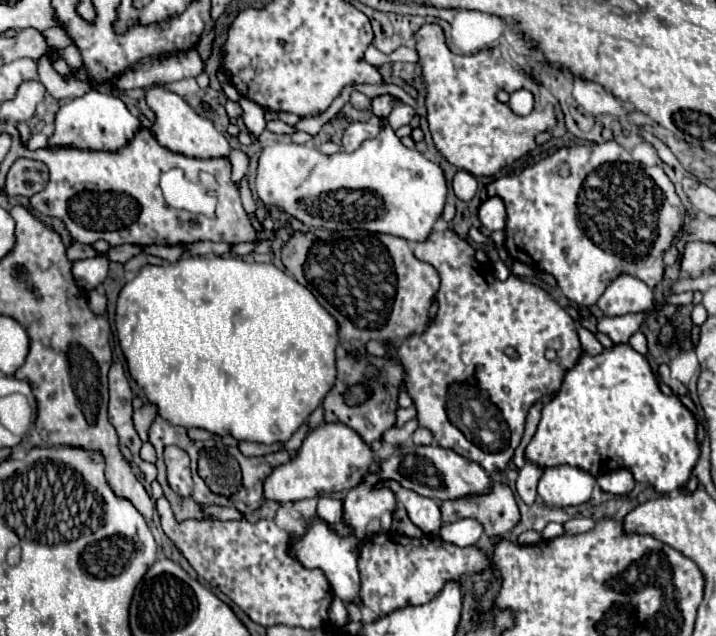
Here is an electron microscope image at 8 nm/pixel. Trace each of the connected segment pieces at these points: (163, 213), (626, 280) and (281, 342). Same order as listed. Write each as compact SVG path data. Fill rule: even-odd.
M140 128L134 140L128 142L118 152L92 152L76 148L54 148L54 150L42 148L30 152L22 148L20 156L40 160L48 166L50 182L40 194L34 194L32 198L34 210L50 218L60 218L74 242L94 244L96 240L106 240L110 246L120 244L172 246L172 244L190 244L196 240L238 244L238 242L252 242L256 238L256 230L250 226L250 220L242 208L238 188L230 180L228 158L198 160L184 154L176 154L176 168L186 166L196 166L198 170L206 168L216 178L218 206L212 218L172 208L164 200L158 180L162 170L174 168L174 152L160 146L148 128ZM84 190L86 190L86 204L70 204L70 200L82 194Z
M620 274L614 278L604 294L598 300L598 308L606 316L622 316L630 312L644 312L654 306L654 294L652 290L630 274Z
M186 256L176 266L146 266L118 294L116 330L118 330L122 352L128 360L130 376L138 382L138 386L144 390L148 400L158 406L158 414L162 418L166 418L170 424L184 426L184 428L204 428L220 436L232 434L236 440L264 442L264 444L288 440L298 430L298 426L304 424L308 416L318 408L318 404L330 392L336 378L336 366L334 366L334 348L338 342L336 320L320 306L320 302L316 302L316 296L308 288L300 286L300 282L296 282L292 276L278 270L274 264L246 262L236 256L228 256L228 258ZM272 426L278 426L280 434L274 434Z

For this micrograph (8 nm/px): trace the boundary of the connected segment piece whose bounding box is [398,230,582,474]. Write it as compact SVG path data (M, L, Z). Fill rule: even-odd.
M454 230L430 232L424 242L414 244L414 256L432 264L440 274L442 284L436 296L440 308L428 330L412 334L402 342L398 358L406 368L406 390L414 398L420 426L428 428L440 446L478 462L488 474L494 474L502 472L512 460L524 434L528 410L542 400L544 394L550 396L560 390L564 372L572 368L582 354L582 344L576 334L576 322L546 290L514 274L506 282L498 280L490 270L476 266L474 256L468 256L464 248L472 246ZM506 346L518 352L516 360L504 354ZM546 348L556 350L554 360L546 358Z

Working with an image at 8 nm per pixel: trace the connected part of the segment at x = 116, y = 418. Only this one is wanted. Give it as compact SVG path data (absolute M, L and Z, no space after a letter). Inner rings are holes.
M120 362L112 364L108 380L110 380L110 422L118 432L120 444L124 444L132 452L134 460L138 460L142 442L132 424L132 390L126 380L124 366Z

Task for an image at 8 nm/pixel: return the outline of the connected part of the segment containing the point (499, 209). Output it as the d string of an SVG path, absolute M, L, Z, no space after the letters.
M494 196L494 198L488 198L486 202L482 202L480 206L480 222L486 230L490 232L496 232L496 230L504 230L504 224L506 224L506 210L504 210L504 202Z

